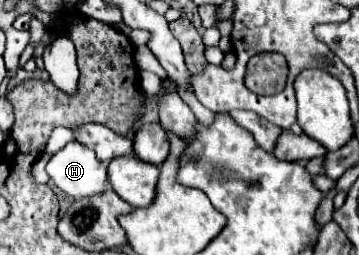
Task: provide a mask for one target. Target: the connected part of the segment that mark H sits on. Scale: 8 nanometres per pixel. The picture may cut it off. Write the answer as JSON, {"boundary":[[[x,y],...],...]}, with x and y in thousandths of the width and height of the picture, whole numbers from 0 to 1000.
{"boundary":[[[201,553],[150,600],[128,671],[139,702],[206,780],[284,765],[301,733],[295,647],[273,631],[256,584],[223,569],[217,553]]]}

